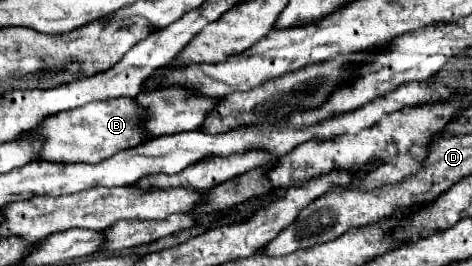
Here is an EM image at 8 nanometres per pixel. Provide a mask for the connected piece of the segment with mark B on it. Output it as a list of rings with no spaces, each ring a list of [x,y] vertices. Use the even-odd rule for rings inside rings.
[[[116,98],[110,100],[110,104],[106,102],[92,102],[80,108],[72,108],[68,112],[60,112],[56,116],[48,116],[46,120],[40,122],[38,128],[34,128],[34,132],[22,132],[20,138],[26,140],[40,140],[40,158],[48,160],[48,162],[86,162],[86,164],[98,164],[110,156],[114,156],[120,150],[138,146],[144,140],[142,134],[142,120],[138,116],[136,104],[132,102],[132,98]]]

